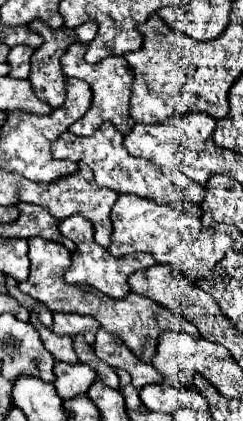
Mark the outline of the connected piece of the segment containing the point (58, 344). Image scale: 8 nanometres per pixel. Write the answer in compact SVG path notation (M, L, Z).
M31 313L31 325L39 331L45 349L47 349L57 361L77 363L77 355L75 355L75 351L73 351L73 339L71 339L71 337L59 337L59 335L55 335L51 329L47 329L47 327L41 325L41 321L37 319L35 313Z

